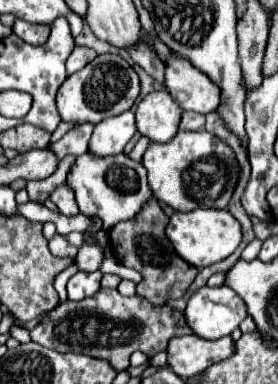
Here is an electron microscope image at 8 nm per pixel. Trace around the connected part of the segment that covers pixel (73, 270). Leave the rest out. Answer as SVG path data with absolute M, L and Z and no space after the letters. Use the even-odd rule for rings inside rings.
M73 262L69 267L67 267L64 271L58 274L54 280L53 286L56 289L60 303L63 303L68 299L66 284L70 277L78 272L78 267L75 262Z

